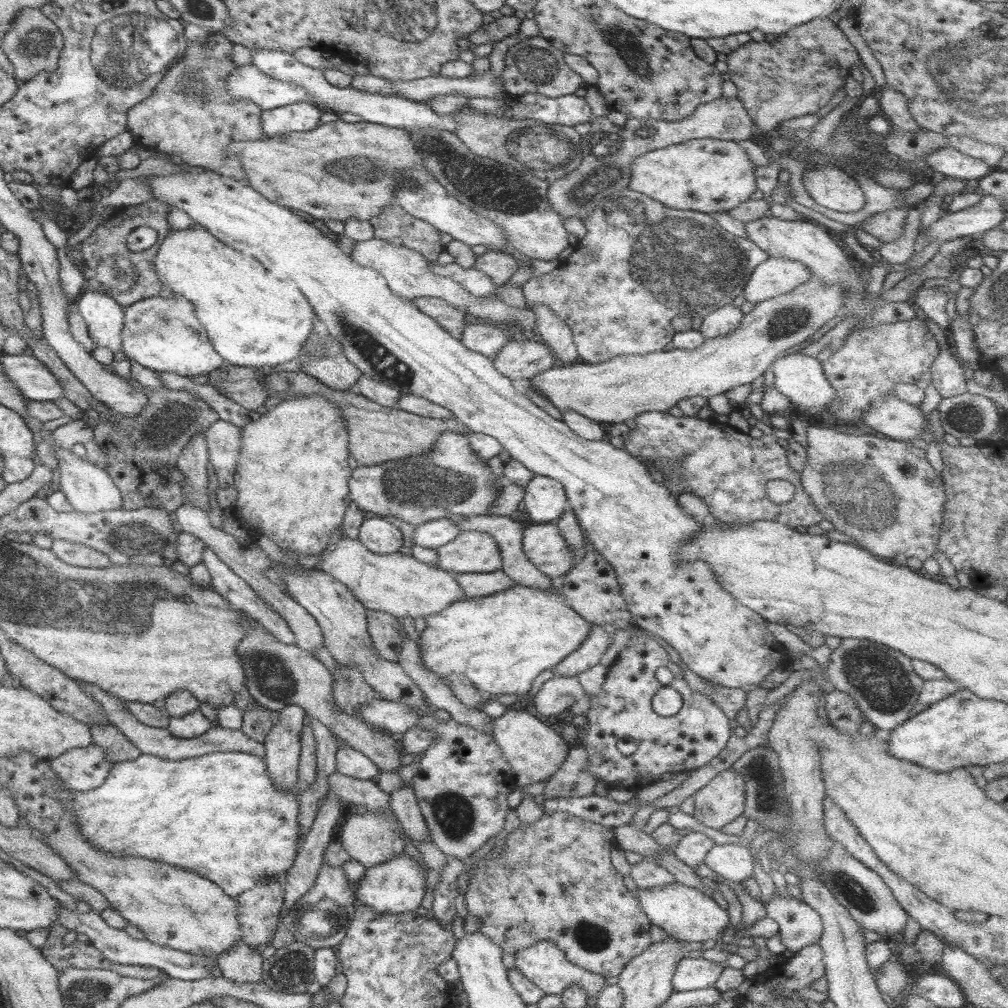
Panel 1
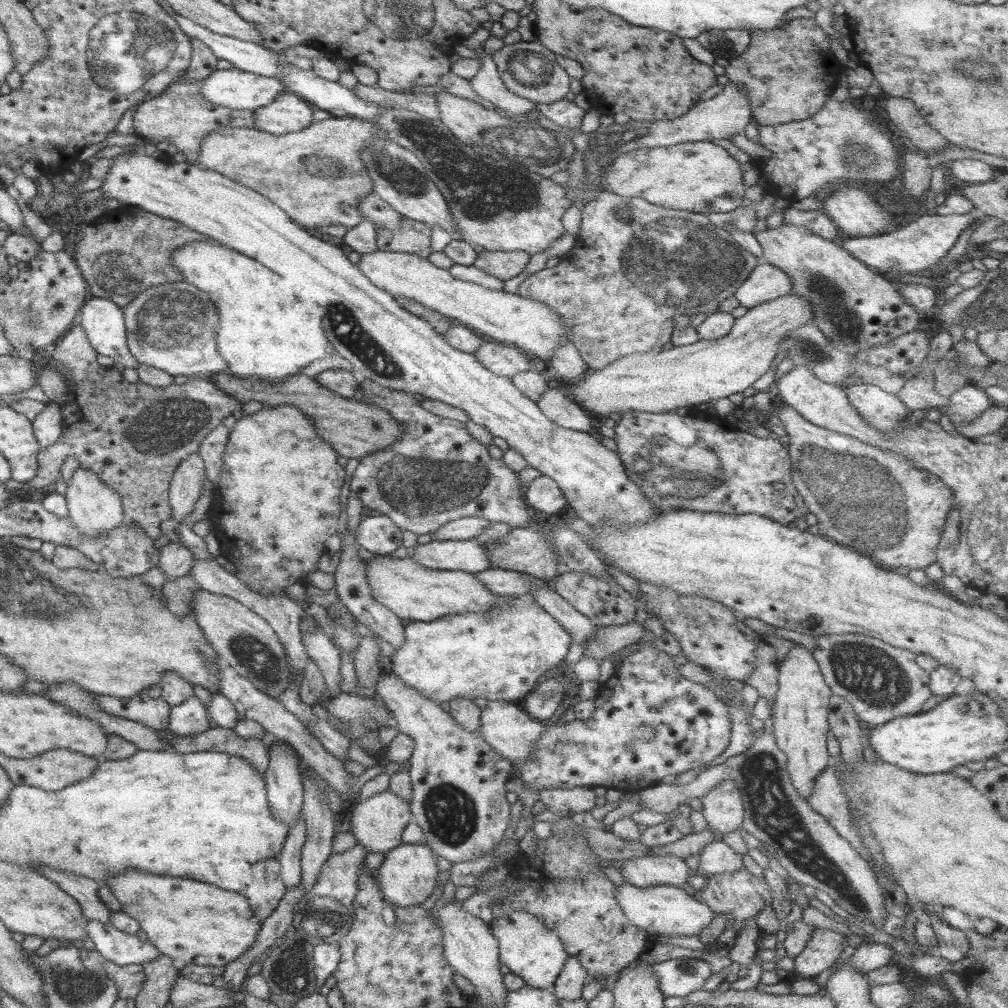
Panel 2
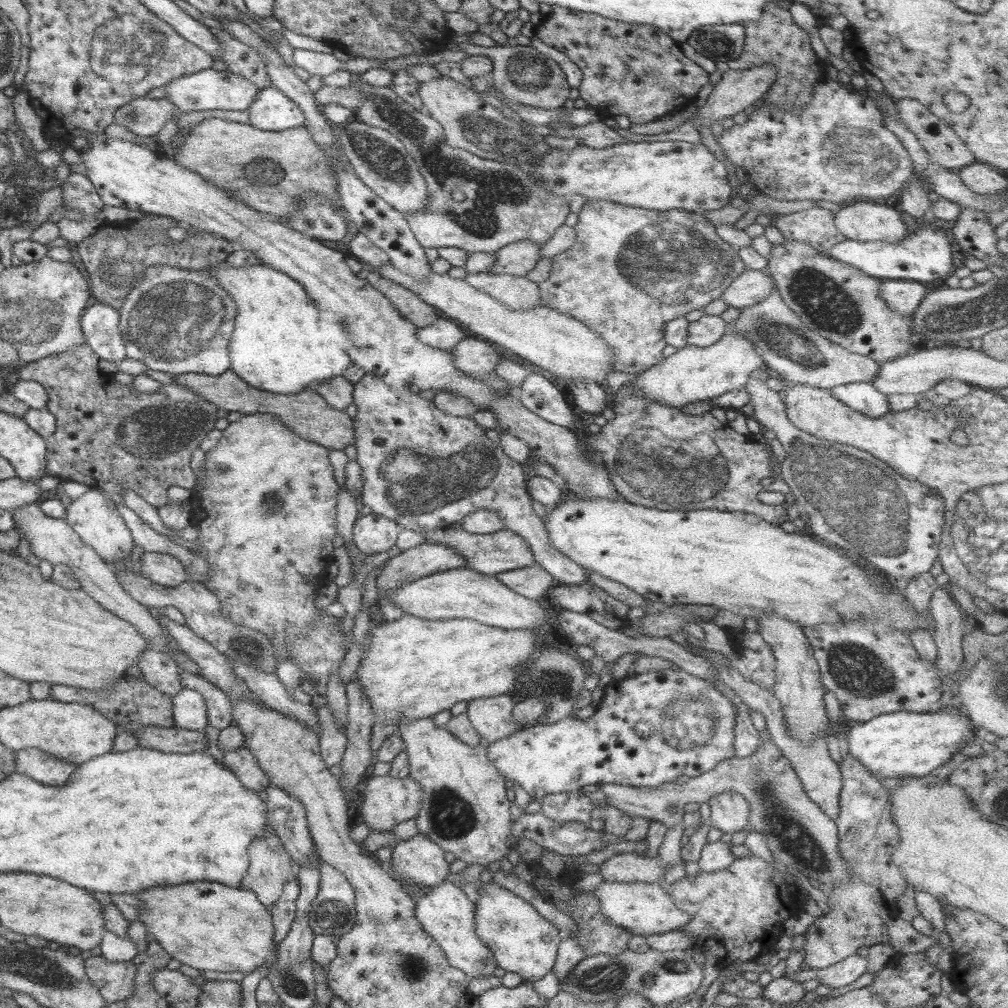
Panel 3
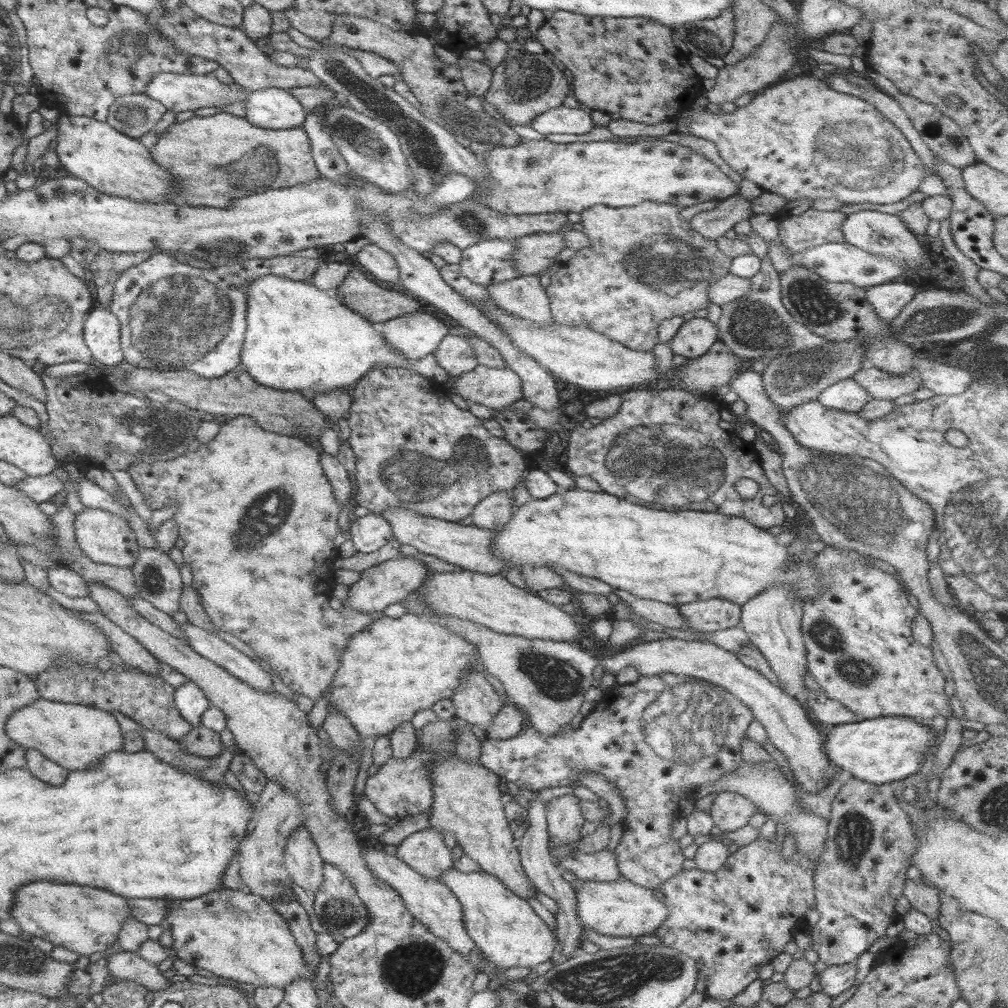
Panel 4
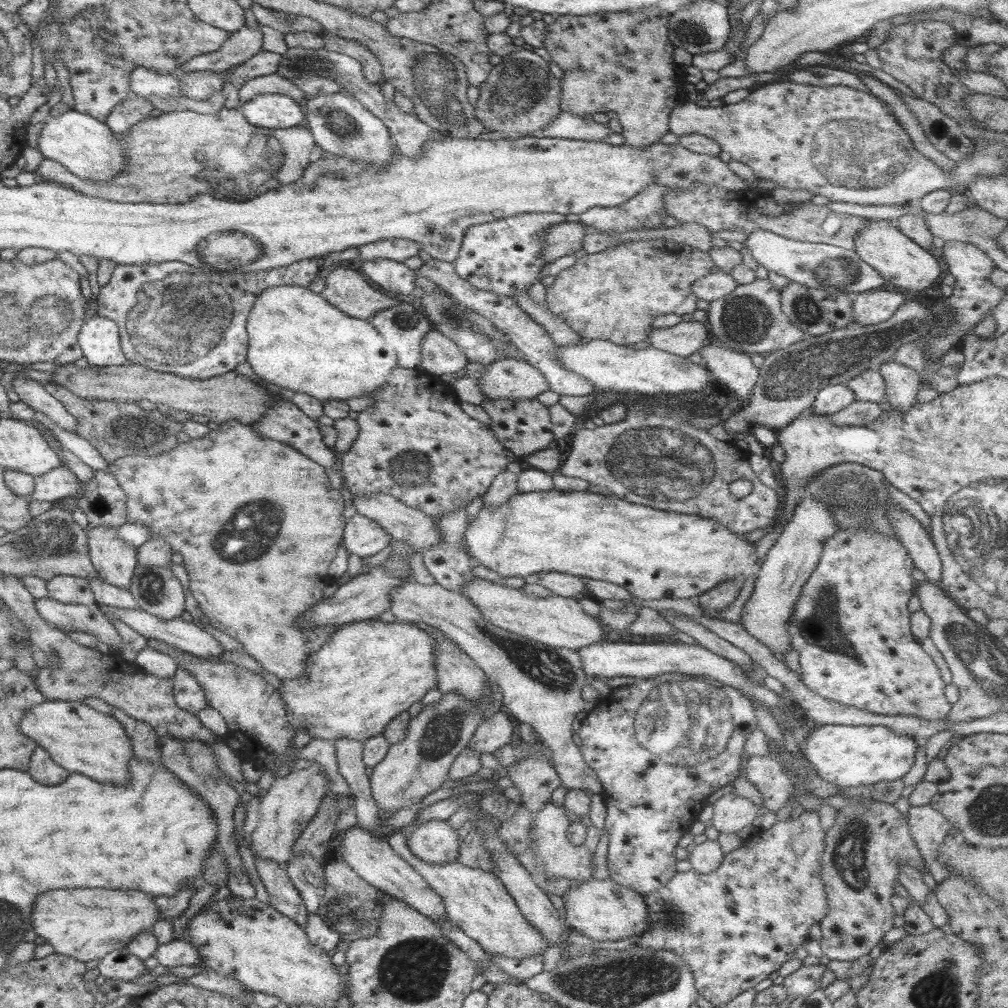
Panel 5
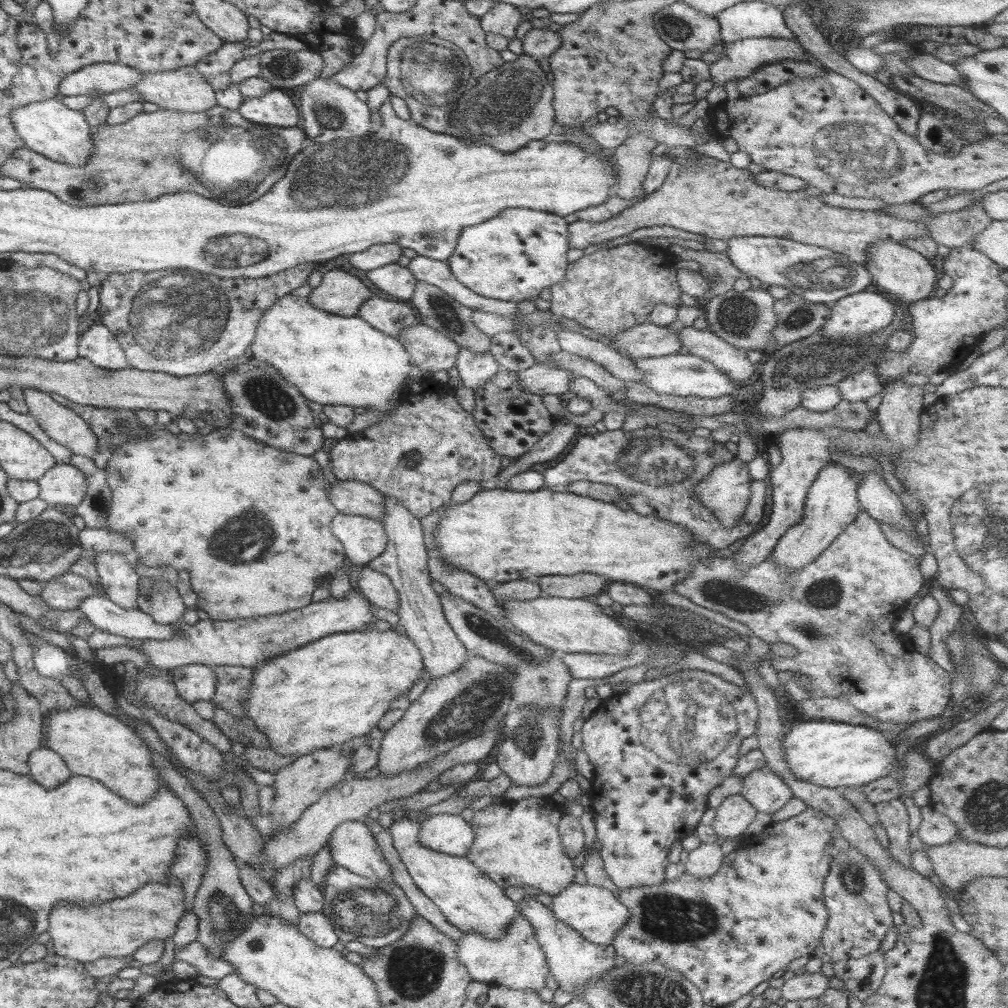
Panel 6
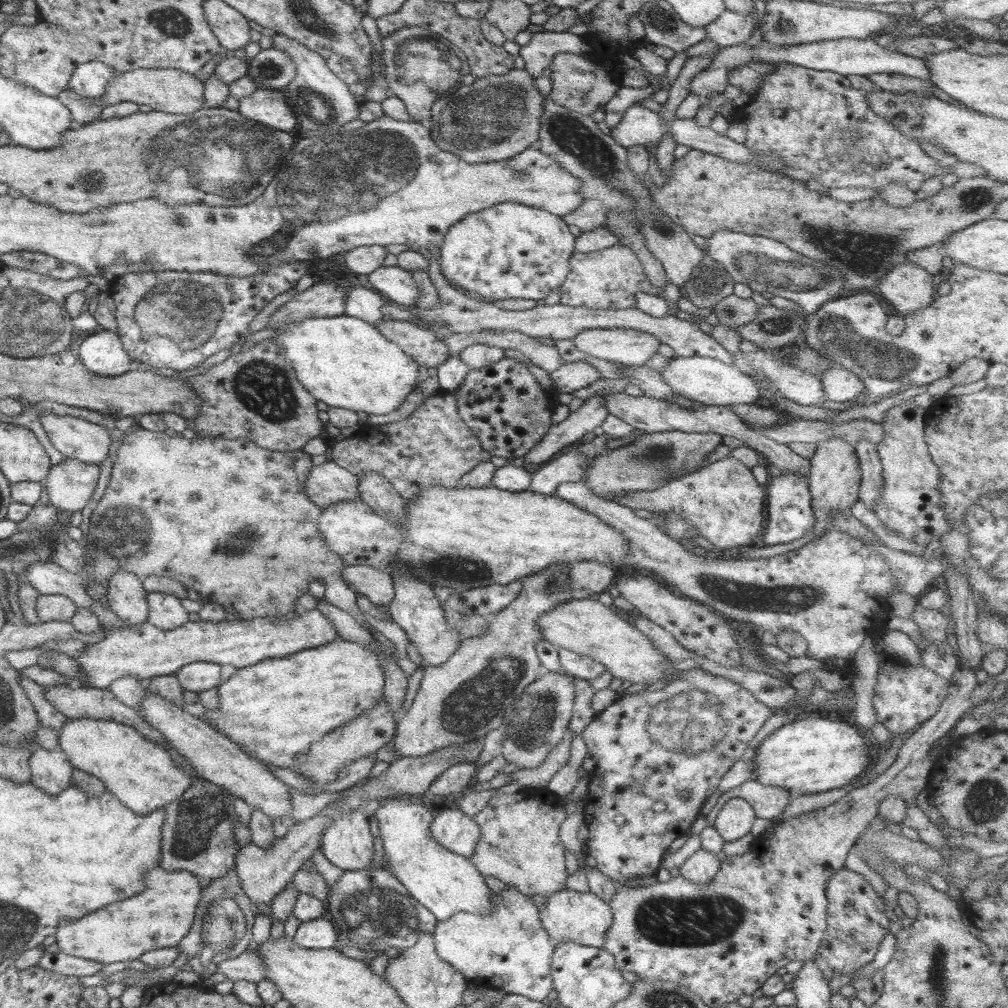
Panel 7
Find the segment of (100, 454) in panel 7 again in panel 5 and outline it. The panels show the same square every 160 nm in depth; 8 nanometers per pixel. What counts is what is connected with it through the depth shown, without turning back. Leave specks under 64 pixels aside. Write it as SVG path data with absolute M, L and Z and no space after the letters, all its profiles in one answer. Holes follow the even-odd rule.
M23 370L17 372L17 377L11 380L11 385L11 394L14 398L31 406L35 412L43 412L60 428L77 434L77 420L45 389L44 384L32 380Z

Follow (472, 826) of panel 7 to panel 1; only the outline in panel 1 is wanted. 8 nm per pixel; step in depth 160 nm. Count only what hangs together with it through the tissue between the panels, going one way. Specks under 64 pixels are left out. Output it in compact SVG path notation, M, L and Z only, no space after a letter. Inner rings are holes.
M405 854L368 867L365 875L354 884L356 903L365 904L376 912L388 914L415 911L427 892L425 887L428 870L424 862L416 862Z

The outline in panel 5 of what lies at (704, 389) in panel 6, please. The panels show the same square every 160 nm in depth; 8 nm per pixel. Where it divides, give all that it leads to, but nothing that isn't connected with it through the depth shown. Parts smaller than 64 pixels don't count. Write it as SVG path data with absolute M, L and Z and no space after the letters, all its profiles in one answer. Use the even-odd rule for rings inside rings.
M584 339L578 345L560 345L555 359L570 371L588 379L596 389L615 392L637 391L644 394L661 394L666 398L679 392L704 390L706 385L717 385L708 377L703 363L692 363L686 356L673 355L654 347L632 349L606 339Z

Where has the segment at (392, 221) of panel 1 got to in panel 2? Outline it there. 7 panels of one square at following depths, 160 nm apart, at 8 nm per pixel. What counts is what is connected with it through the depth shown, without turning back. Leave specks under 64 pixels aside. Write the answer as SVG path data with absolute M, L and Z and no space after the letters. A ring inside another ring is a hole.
M401 215L399 229L389 231L377 228L377 248L382 251L413 253L428 259L433 252L430 247L431 226Z

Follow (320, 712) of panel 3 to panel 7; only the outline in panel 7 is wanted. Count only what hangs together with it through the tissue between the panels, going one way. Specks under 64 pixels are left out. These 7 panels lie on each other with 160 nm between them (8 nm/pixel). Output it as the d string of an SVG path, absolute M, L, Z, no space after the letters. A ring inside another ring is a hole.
M140 427L126 437L121 438L120 447L116 451L116 461L113 464L112 474L110 474L110 484L104 492L104 496L99 502L93 504L92 515L89 520L89 530L84 536L82 544L85 546L86 566L82 570L84 584L102 582L106 583L109 576L118 571L130 572L139 578L145 576L167 576L172 580L177 580L183 587L191 588L199 593L203 599L202 603L218 603L224 598L232 598L234 602L238 598L246 600L246 612L237 612L241 619L252 619L262 617L266 612L280 616L298 608L296 601L304 593L308 593L310 582L324 581L325 588L328 590L327 598L330 604L346 611L356 619L362 628L368 629L368 621L362 615L362 611L356 604L357 593L350 588L349 584L342 578L341 570L345 567L344 561L339 554L332 553L329 546L322 540L322 535L318 532L318 517L323 511L322 507L312 504L306 497L306 478L310 474L313 462L311 456L302 450L278 452L268 450L258 446L255 442L248 439L237 438L228 440L222 437L196 437L186 439L180 434L168 436L164 431L154 432Z

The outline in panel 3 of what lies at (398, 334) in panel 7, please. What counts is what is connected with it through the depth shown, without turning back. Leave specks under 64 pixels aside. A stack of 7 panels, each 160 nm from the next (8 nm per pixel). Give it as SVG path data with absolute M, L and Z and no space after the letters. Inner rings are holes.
M465 337L450 352L453 362L468 375L495 372L501 355L493 345L479 337Z

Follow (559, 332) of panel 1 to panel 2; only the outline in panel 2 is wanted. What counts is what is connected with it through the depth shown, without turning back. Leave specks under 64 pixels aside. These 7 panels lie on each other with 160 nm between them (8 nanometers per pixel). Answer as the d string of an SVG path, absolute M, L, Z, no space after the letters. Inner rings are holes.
M565 341L555 351L549 368L563 381L570 381L570 383L577 383L586 373L590 372L590 368L582 360L572 341Z

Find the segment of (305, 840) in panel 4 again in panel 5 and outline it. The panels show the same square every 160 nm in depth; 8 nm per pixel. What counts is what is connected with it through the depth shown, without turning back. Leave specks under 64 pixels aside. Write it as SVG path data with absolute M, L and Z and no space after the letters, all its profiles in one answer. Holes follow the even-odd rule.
M292 856L285 865L287 875L300 893L309 913L316 913L325 893L324 866L312 856Z

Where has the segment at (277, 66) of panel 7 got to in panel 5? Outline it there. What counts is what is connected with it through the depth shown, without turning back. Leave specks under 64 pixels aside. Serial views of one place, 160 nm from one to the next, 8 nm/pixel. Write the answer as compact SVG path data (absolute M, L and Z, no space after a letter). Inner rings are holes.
M301 47L288 48L286 54L280 55L280 63L276 74L295 82L297 78L318 75L322 78L332 78L342 84L342 90L345 94L353 94L356 100L362 103L364 108L376 116L388 132L391 134L397 152L404 156L421 156L423 146L432 138L440 137L441 134L430 128L428 124L422 123L413 114L402 112L400 107L392 100L389 101L376 83L368 82L363 75L363 66L360 62L338 52L331 52L326 48L318 50L306 49Z

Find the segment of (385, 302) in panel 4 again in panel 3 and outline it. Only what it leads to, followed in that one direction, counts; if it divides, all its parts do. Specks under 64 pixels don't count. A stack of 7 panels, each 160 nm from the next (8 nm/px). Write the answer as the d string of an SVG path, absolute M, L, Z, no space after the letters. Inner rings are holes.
M362 271L358 272L357 275L370 284L372 288L379 290L390 300L395 309L415 327L428 326L439 319L437 310L411 290L381 277L376 272Z

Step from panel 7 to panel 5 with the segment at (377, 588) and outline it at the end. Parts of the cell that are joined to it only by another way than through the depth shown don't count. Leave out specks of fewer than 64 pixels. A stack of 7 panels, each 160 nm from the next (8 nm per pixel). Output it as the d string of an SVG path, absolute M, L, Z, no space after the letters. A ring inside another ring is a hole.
M416 581L395 586L390 591L389 610L400 622L419 622L436 628L457 643L489 680L498 684L503 696L503 709L512 718L533 728L542 744L551 750L552 764L562 786L602 794L603 786L596 771L584 762L580 748L572 740L576 714L590 707L582 699L582 687L588 676L579 652L554 648L490 624L465 595L446 589L438 583L428 586Z

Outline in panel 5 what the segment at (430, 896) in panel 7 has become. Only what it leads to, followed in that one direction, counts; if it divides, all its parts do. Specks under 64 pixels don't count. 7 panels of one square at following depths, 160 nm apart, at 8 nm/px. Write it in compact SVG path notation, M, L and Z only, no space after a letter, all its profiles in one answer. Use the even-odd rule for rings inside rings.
M397 830L390 831L386 840L394 852L422 876L431 890L443 898L447 918L460 927L469 938L478 942L486 954L526 959L543 953L548 948L546 941L542 940L538 930L520 912L516 901L496 874L478 867L470 868L457 860L442 864L428 864L408 848L407 838L408 835Z

